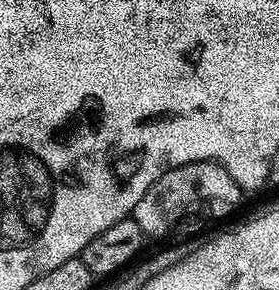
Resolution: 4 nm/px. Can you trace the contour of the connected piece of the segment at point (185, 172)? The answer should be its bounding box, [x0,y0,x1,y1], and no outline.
[132,160,244,239]

